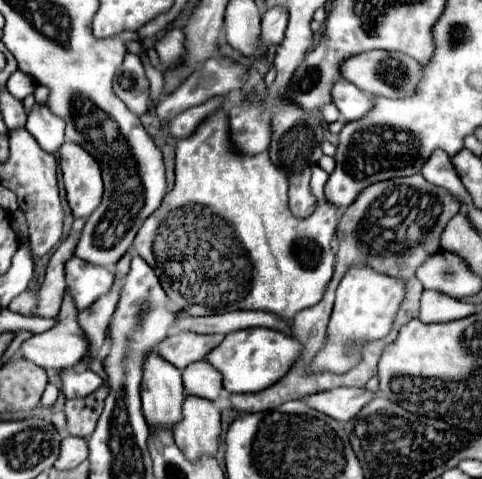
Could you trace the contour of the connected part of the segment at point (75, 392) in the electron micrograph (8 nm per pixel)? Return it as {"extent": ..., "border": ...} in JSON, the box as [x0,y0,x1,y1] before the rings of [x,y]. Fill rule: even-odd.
{"extent":[62,369,104,399],"border":[[[90,369],[62,371],[62,383],[64,383],[62,393],[66,395],[66,399],[70,399],[70,397],[88,397],[104,383],[104,379]]]}

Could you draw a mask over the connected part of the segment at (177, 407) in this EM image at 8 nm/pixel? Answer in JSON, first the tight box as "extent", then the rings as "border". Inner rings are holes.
{"extent":[142,351,182,429],"border":[[[152,351],[144,363],[142,409],[150,429],[174,429],[182,421],[180,371]]]}

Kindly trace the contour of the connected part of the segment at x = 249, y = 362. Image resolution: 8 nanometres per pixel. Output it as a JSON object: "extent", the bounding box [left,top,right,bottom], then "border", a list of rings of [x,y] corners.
{"extent":[206,327,302,393],"border":[[[252,327],[252,329],[240,329],[236,333],[228,333],[224,341],[208,353],[206,361],[222,373],[222,387],[228,393],[256,393],[260,389],[266,389],[268,385],[276,383],[294,363],[296,355],[300,353],[302,345],[284,335],[282,331],[266,329],[266,327]]]}

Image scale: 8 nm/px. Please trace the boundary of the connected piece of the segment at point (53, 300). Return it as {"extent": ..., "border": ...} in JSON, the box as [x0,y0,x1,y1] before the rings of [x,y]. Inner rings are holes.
{"extent":[8,233,78,317],"border":[[[72,233],[52,255],[46,277],[38,291],[24,291],[8,305],[10,311],[26,317],[58,317],[64,297],[64,263],[74,255],[78,235]]]}

